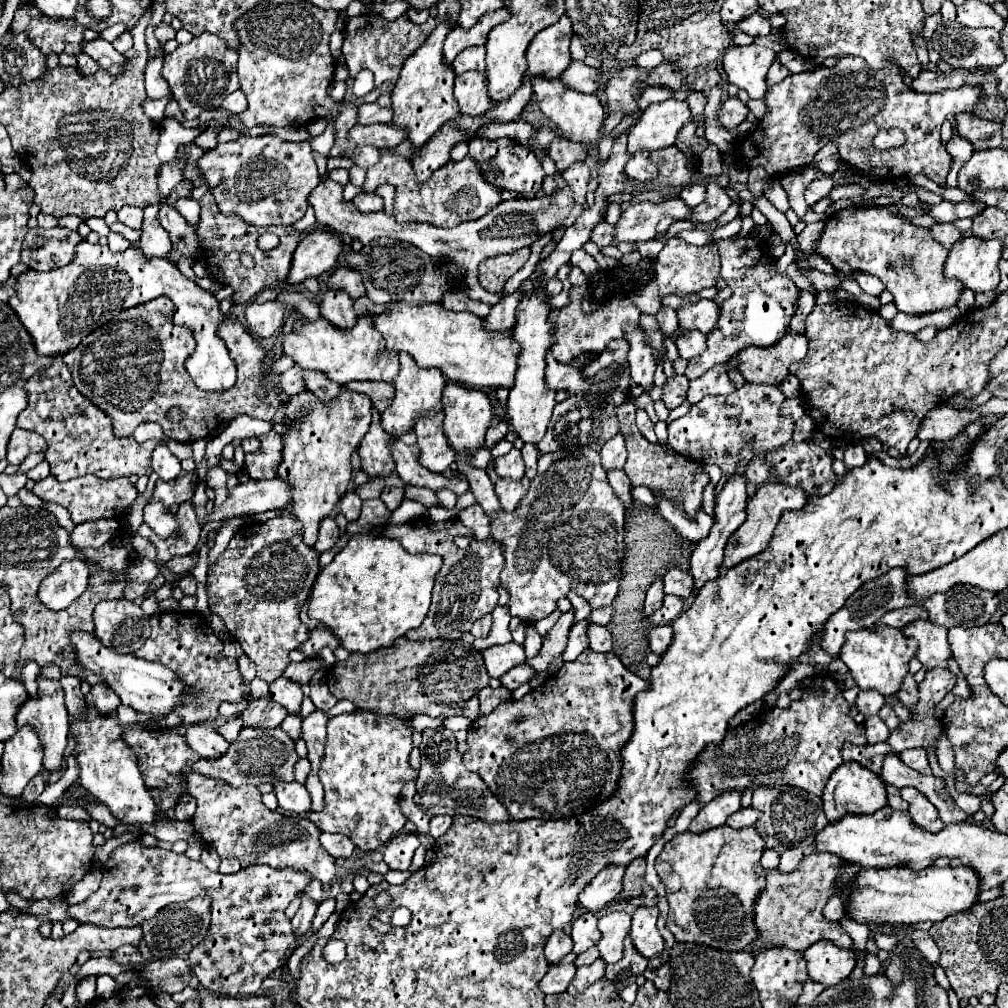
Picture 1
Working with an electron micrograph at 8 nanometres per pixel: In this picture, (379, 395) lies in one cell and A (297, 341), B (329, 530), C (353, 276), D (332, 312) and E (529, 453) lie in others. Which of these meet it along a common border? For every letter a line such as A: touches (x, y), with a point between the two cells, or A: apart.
A: touches (368, 380)
B: apart
C: apart
D: apart
E: apart

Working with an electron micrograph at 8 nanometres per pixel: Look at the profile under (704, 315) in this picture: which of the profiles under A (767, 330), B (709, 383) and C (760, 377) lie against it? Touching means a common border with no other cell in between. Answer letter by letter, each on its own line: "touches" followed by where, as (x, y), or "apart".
A: touches (716, 323)
B: apart
C: apart

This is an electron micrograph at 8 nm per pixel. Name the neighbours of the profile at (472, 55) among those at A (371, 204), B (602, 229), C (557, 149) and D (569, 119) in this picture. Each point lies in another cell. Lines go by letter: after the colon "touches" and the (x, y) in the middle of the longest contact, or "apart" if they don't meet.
A: apart
B: apart
C: apart
D: apart

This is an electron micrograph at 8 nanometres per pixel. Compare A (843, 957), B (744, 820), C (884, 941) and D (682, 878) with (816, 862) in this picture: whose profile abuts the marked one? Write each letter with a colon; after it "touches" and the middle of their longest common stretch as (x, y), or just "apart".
A: touches (828, 940)
B: apart
C: apart
D: touches (754, 910)

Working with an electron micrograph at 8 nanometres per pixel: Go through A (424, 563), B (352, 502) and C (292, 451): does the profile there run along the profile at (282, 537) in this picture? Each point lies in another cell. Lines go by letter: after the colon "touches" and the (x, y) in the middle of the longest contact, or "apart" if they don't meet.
A: touches (315, 580)
B: apart
C: touches (302, 529)

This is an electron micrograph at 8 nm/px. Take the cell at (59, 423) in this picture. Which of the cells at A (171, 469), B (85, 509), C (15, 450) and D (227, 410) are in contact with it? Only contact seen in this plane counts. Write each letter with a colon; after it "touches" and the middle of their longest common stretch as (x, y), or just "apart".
A: touches (151, 456)
B: touches (86, 474)
C: touches (38, 434)
D: touches (81, 392)

